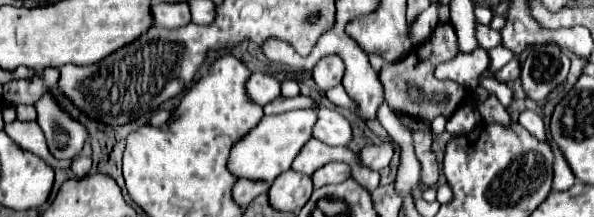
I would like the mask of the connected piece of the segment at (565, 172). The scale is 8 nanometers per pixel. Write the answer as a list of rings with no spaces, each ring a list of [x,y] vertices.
[[[550,141],[552,151],[554,151],[554,189],[556,191],[566,191],[574,185],[576,177],[568,165],[568,161],[564,159],[564,155],[560,153],[560,149]]]

